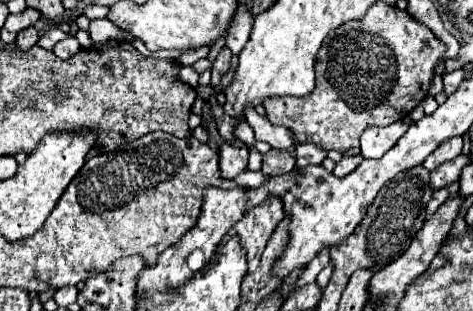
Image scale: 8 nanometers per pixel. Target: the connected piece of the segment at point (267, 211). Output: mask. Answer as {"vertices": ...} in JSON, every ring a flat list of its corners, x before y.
{"vertices":[[268,197,258,207,252,207,232,229,230,235,240,237,240,245,246,249,248,259,248,271,254,271,260,263,262,251,266,247,266,237,274,233,274,225,282,221,282,199,280,197]]}

